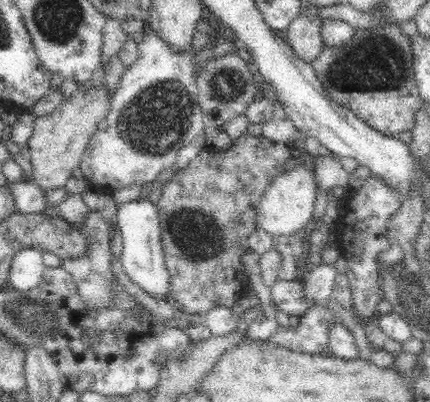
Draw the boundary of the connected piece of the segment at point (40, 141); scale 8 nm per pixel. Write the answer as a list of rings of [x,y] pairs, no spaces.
[[[79,84],[75,95],[69,101],[62,104],[50,114],[32,117],[34,130],[27,139],[25,146],[28,149],[30,165],[33,169],[33,180],[42,189],[62,188],[80,163],[91,139],[98,130],[101,121],[107,117],[110,109],[109,94],[105,87],[96,91],[93,87],[86,90]]]

